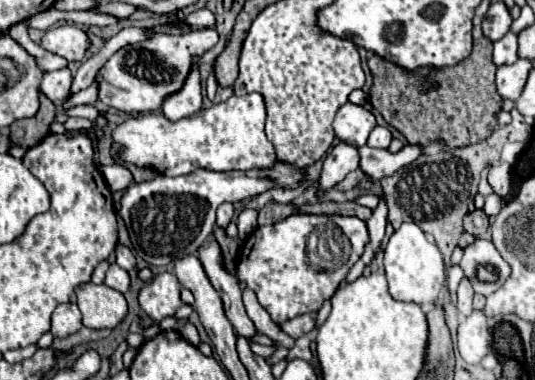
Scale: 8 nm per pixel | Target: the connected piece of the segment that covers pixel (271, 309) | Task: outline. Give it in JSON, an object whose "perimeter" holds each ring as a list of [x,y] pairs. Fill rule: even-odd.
{"perimeter":[[[296,213],[296,215],[290,215],[290,217],[274,223],[274,225],[258,227],[244,241],[240,261],[238,261],[238,279],[256,293],[260,305],[270,313],[272,321],[284,323],[288,319],[294,319],[294,317],[302,315],[302,313],[318,311],[322,307],[322,303],[326,299],[330,299],[334,295],[334,291],[340,287],[340,283],[344,281],[350,267],[362,257],[368,241],[370,241],[370,237],[368,237],[366,223],[358,217]],[[312,231],[318,233],[318,255],[320,257],[318,257],[316,263],[314,263],[314,259],[308,259],[308,251],[306,251],[308,249],[308,237],[310,237]]]}

